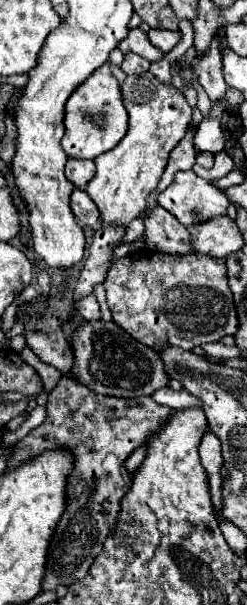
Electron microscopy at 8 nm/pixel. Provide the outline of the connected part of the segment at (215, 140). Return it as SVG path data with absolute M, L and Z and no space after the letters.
M205 118L195 134L195 148L199 152L219 152L225 148L225 134L221 130L221 122L219 120L209 120Z

